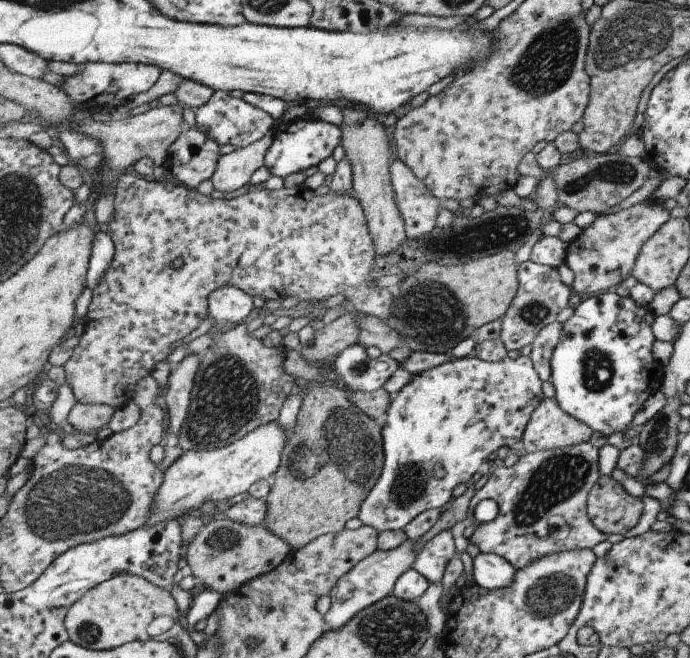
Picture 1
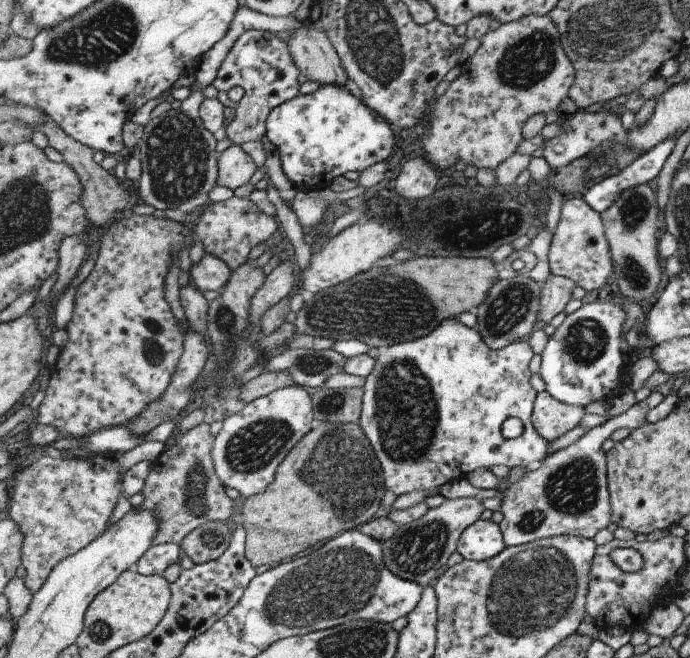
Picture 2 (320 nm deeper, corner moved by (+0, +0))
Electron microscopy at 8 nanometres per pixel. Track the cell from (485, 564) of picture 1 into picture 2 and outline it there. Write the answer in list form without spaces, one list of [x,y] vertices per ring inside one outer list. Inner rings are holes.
[[[479,519],[461,535],[458,553],[464,559],[484,561],[493,559],[507,546],[500,523]]]

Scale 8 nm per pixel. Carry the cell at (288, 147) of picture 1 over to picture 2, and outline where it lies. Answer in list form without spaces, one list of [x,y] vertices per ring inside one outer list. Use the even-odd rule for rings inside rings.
[[[340,84],[321,85],[311,94],[300,93],[295,98],[279,105],[269,115],[266,136],[278,150],[285,176],[302,190],[325,188],[349,170],[363,172],[369,166],[382,163],[393,154],[397,138],[391,124],[374,108],[367,106],[362,96],[352,87]]]

